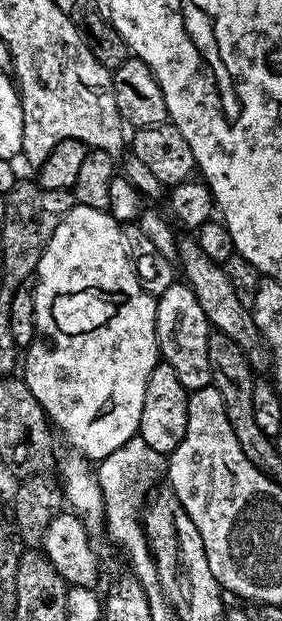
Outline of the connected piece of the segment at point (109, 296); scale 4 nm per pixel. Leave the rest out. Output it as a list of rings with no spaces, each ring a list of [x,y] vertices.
[[[74,204],[71,212],[58,227],[47,243],[42,258],[38,262],[35,273],[35,281],[32,283],[33,295],[35,296],[35,324],[37,336],[23,354],[23,379],[27,388],[42,405],[50,423],[58,431],[65,433],[65,438],[72,449],[84,454],[90,460],[103,459],[116,449],[123,447],[129,440],[139,434],[141,429],[141,417],[143,416],[143,396],[147,392],[147,380],[151,372],[156,368],[159,361],[157,348],[157,333],[155,332],[155,312],[157,311],[157,298],[148,294],[137,279],[133,270],[133,262],[129,259],[129,252],[125,248],[125,236],[122,223],[117,222],[108,210],[96,210]]]

